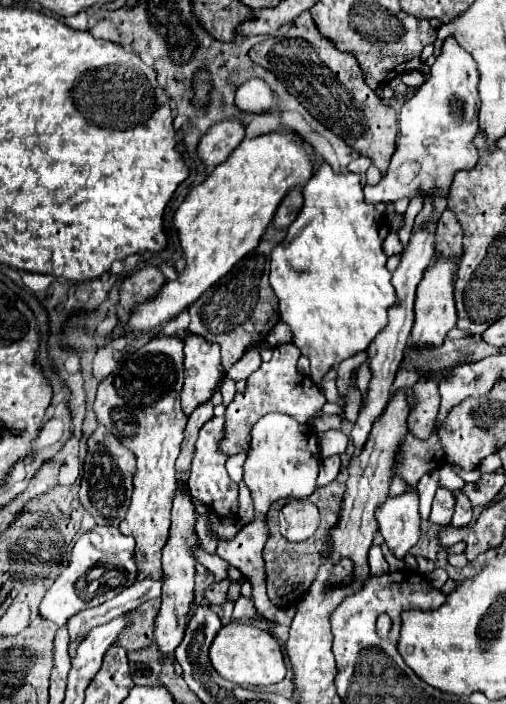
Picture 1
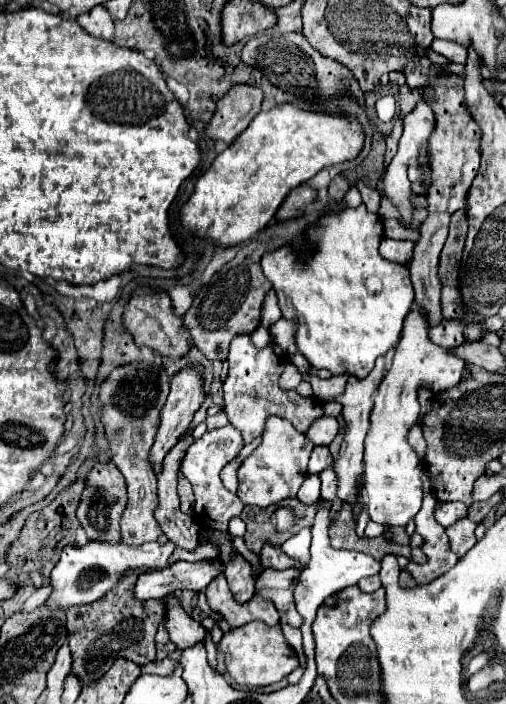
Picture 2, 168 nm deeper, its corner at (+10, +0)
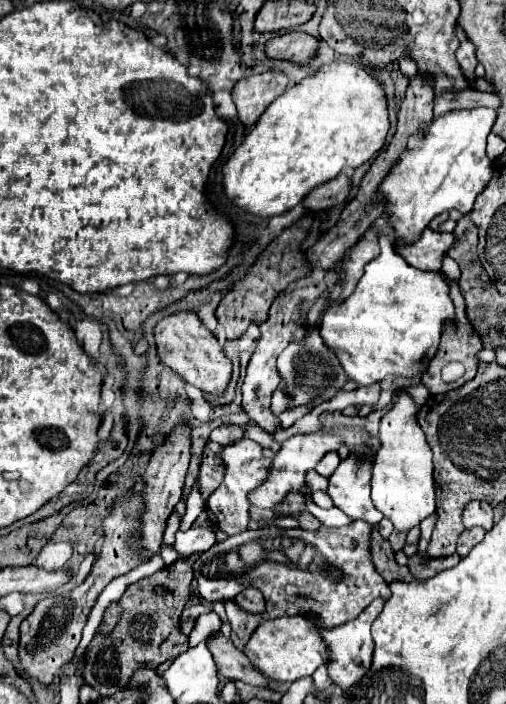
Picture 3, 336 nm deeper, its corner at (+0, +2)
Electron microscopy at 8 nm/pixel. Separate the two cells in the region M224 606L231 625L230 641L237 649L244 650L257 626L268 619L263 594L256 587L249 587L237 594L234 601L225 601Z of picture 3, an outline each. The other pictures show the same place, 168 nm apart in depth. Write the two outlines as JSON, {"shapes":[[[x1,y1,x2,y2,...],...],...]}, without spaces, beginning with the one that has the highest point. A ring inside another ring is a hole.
{"shapes":[[[249,587,235,596,235,604,243,609,243,612,254,615,266,614,266,601,263,594,256,587]],[[225,601,227,619,231,625,230,641,234,643,235,647,244,650,251,634,255,632,257,626,263,620,268,619,267,614,254,615,252,613,243,612,234,601]]]}

